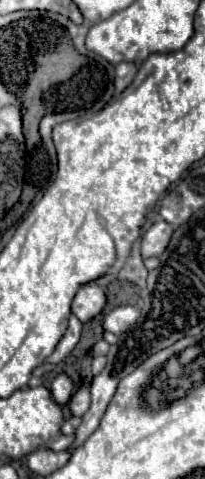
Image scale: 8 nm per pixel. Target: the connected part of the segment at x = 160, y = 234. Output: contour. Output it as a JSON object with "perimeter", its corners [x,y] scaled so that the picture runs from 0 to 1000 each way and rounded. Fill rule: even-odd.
{"perimeter":[[[761,461],[702,491],[693,491],[693,503],[683,503],[683,524],[693,524],[693,537],[780,537],[790,524],[810,520],[820,503],[829,503],[829,491],[839,491],[849,474],[810,461]]]}

